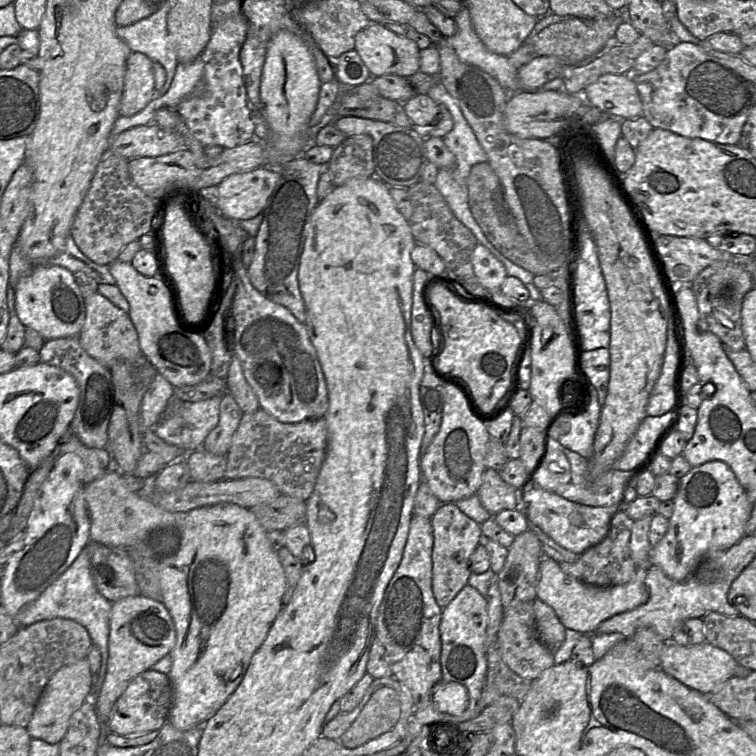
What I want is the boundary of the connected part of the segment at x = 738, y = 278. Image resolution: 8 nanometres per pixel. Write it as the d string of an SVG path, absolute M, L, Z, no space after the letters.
M718 261L702 270L691 283L699 311L699 327L715 334L724 346L734 351L745 349L741 325L743 298L754 287L752 275L742 266Z

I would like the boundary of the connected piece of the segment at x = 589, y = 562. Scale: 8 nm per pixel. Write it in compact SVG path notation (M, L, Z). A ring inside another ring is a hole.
M623 506L612 517L606 537L598 544L581 553L575 562L559 563L561 569L584 584L597 587L611 587L630 582L634 579L637 571L637 565L632 558L629 547L634 522L627 515Z

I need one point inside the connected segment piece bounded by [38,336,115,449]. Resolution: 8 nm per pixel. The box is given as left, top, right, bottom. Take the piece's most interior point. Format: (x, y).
(90, 423)

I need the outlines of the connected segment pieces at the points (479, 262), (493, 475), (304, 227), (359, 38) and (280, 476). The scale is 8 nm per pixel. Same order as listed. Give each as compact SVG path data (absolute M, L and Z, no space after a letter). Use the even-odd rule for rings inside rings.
M479 243L472 253L472 265L476 278L487 290L499 289L508 276L504 264Z
M486 469L476 495L492 516L503 510L520 509L519 490L506 483L493 469Z
M299 156L281 167L271 168L279 169L280 179L263 211L263 220L256 235L253 261L247 269L248 276L252 285L263 296L270 301L287 308L299 322L306 324L306 308L299 288L298 272L305 240L309 233L309 220L319 203L317 186L324 167Z
M371 22L354 37L354 49L359 54L372 77L387 74L411 77L420 69L420 49L412 40L395 34L381 23Z
M263 409L243 414L241 422L232 437L227 454L226 480L262 478L274 483L281 495L305 501L312 494L317 477L326 456L328 431L324 418L305 420L298 423L282 423Z

